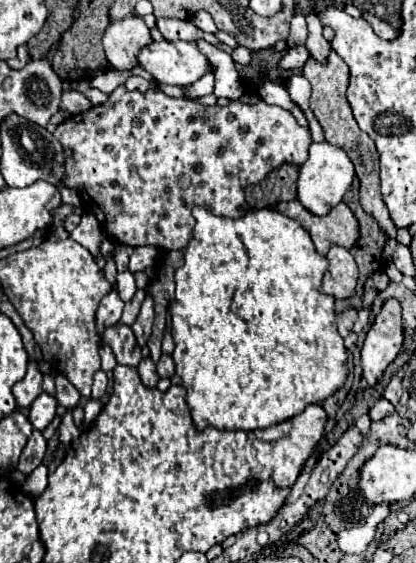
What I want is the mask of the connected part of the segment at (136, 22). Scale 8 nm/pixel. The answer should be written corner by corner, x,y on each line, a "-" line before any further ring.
129,17
123,21
111,21
105,31
103,47
111,67
121,71
131,71
139,65
137,57
143,47
151,45
149,27
143,23
141,17

